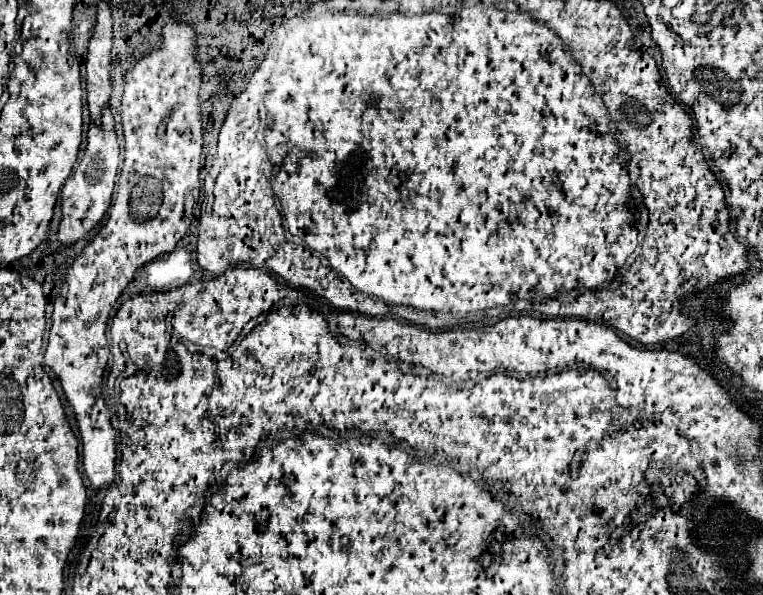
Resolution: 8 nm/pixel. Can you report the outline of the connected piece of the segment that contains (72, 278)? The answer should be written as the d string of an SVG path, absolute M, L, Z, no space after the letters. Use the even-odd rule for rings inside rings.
M172 19L166 21L166 27L164 27L164 43L160 49L152 51L148 57L140 59L136 63L136 67L126 75L126 85L124 85L124 95L122 95L122 127L124 127L124 161L122 161L122 171L120 171L120 179L118 179L118 193L116 193L116 199L114 199L114 205L110 207L110 217L108 217L108 223L100 229L100 233L88 243L88 247L82 251L82 255L70 265L68 269L68 275L66 275L66 281L54 301L54 313L52 313L52 329L50 329L50 335L48 335L48 347L46 347L46 353L44 353L44 363L56 373L56 377L60 379L62 383L62 389L66 393L66 399L68 403L72 405L74 413L76 413L76 419L78 419L78 429L80 429L80 435L82 435L82 443L84 443L84 473L86 477L90 479L92 487L100 489L104 485L108 485L108 481L114 479L114 459L116 459L116 451L114 451L114 429L110 425L110 413L108 409L104 407L104 401L102 401L102 375L104 375L104 369L108 365L108 357L110 357L110 347L108 347L108 341L106 341L106 328L108 323L108 317L114 309L114 303L116 299L120 297L120 293L126 289L126 285L132 281L134 273L148 261L164 255L164 253L172 253L176 243L186 235L186 231L190 229L192 225L192 217L194 217L194 205L198 201L198 189L200 189L200 153L202 153L202 121L200 121L200 105L198 105L198 89L200 89L200 65L196 65L196 57L194 57L194 33L188 25L178 25L174 23ZM82 259L90 261L88 267L92 267L92 271L86 271L82 267Z

